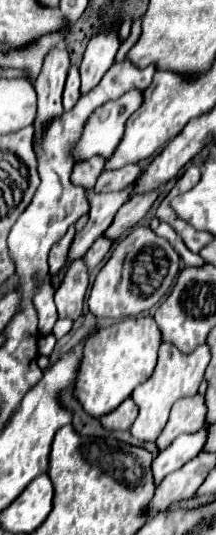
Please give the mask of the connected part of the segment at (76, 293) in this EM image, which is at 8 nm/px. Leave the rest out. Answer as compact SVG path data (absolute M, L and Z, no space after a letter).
M77 259L67 269L63 281L55 291L55 305L61 319L77 319L83 309L85 291L89 285L89 269L83 259Z

